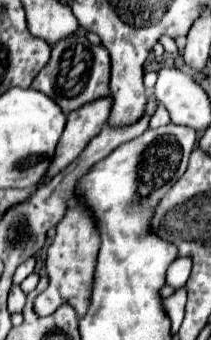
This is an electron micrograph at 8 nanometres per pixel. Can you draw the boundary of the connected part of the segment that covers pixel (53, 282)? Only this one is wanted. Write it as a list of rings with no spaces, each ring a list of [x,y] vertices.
[[[74,202],[64,218],[58,222],[56,238],[48,248],[46,268],[50,276],[50,286],[40,294],[40,298],[34,300],[34,312],[38,316],[50,316],[62,304],[70,304],[80,318],[88,312],[98,248],[100,234],[96,230],[96,222],[92,222],[92,214],[88,214],[88,206],[80,206],[80,202]]]

